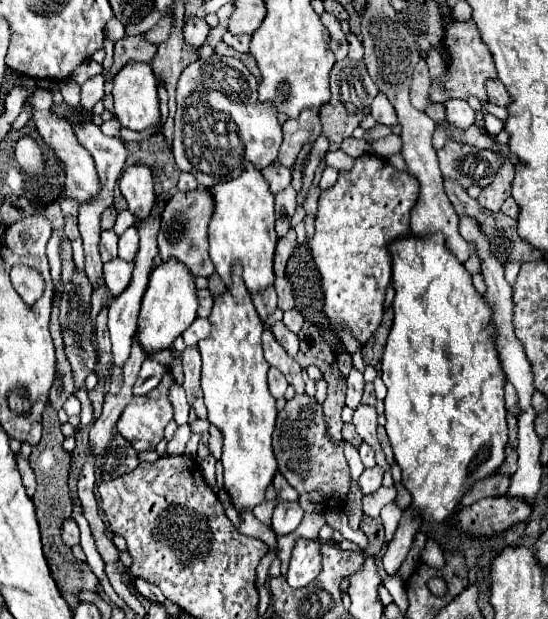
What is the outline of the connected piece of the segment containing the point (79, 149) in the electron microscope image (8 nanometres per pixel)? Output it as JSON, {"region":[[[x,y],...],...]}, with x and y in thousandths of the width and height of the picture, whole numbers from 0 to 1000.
{"region":[[[62,144],[47,157],[47,170],[58,170],[58,199],[66,202],[73,221],[80,225],[80,231],[95,244],[102,244],[102,254],[117,263],[117,276],[120,276],[117,305],[124,318],[142,325],[142,328],[153,328],[157,321],[168,321],[179,312],[179,302],[182,302],[179,279],[175,279],[175,270],[172,270],[172,257],[164,257],[164,247],[135,225],[128,199],[120,192],[106,189],[95,179],[95,150],[80,147],[80,144]]]}

